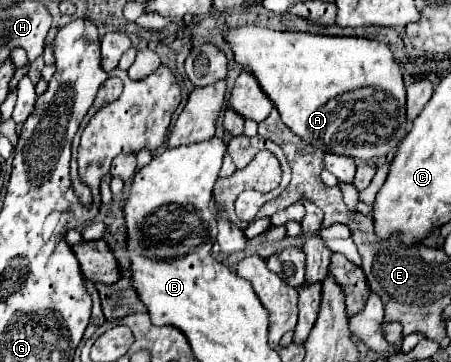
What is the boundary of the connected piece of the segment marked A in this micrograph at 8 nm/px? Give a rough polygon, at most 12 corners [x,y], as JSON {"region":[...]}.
{"region":[[222,32],[322,152],[392,154],[406,88],[388,44]]}

